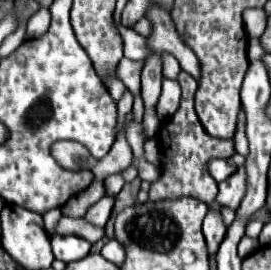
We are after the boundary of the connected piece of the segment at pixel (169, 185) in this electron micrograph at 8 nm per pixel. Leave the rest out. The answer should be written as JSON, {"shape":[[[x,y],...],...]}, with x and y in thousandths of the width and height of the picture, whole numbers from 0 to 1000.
{"shape":[[[683,263],[661,270],[653,300],[661,300],[661,315],[675,330],[668,396],[653,404],[653,419],[638,433],[624,433],[616,448],[594,456],[579,522],[594,537],[601,574],[616,581],[616,611],[609,611],[587,670],[572,670],[557,685],[550,737],[557,744],[601,744],[601,737],[712,730],[712,737],[734,737],[734,744],[749,744],[764,759],[786,759],[793,730],[801,730],[801,670],[786,670],[786,656],[764,641],[756,611],[786,581],[852,581],[867,567],[860,522],[852,515],[793,515],[793,507],[756,493],[756,478],[734,456],[734,433],[720,419],[720,396],[712,396],[727,300],[712,285],[697,285],[697,270],[683,270]]]}

